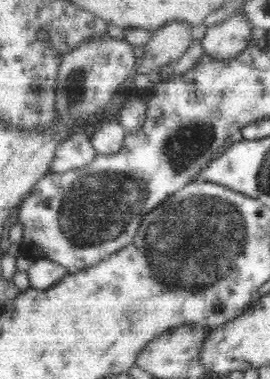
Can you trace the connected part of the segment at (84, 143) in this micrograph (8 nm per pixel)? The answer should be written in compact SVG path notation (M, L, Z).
M84 128L75 130L68 138L58 143L51 160L50 171L65 173L70 169L83 167L95 157L95 154L97 153Z

